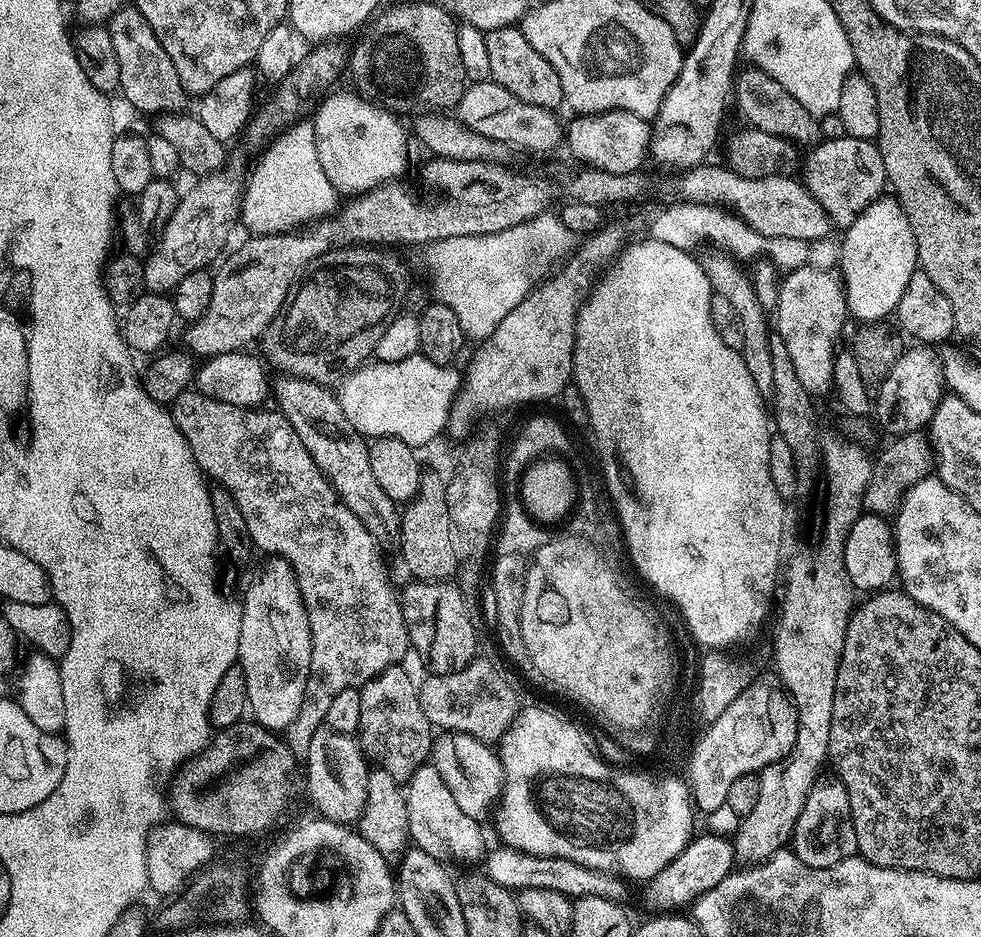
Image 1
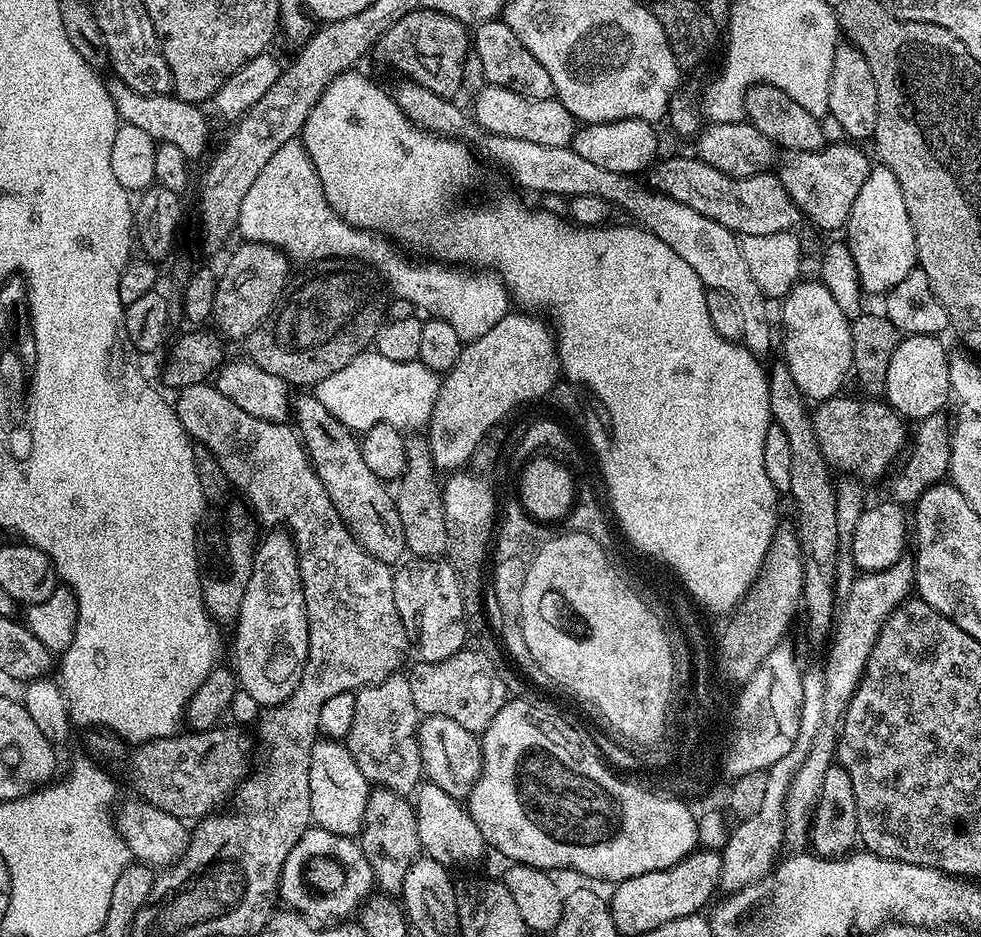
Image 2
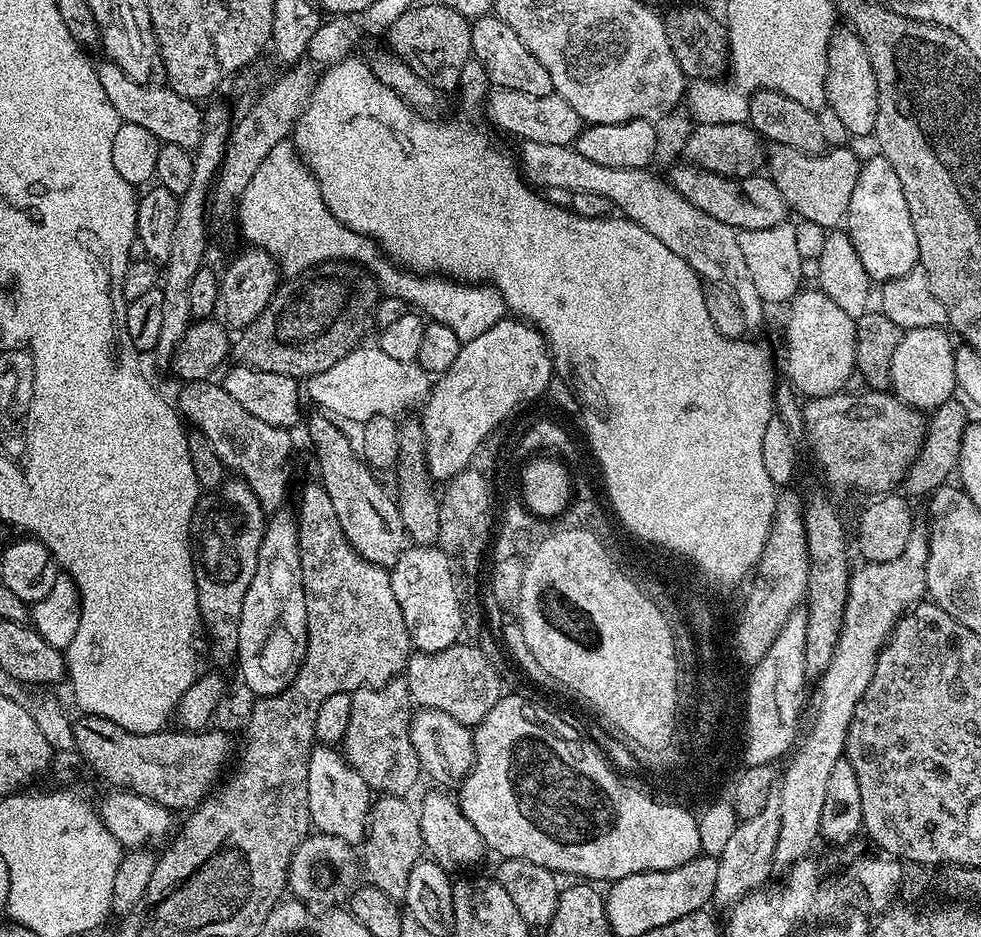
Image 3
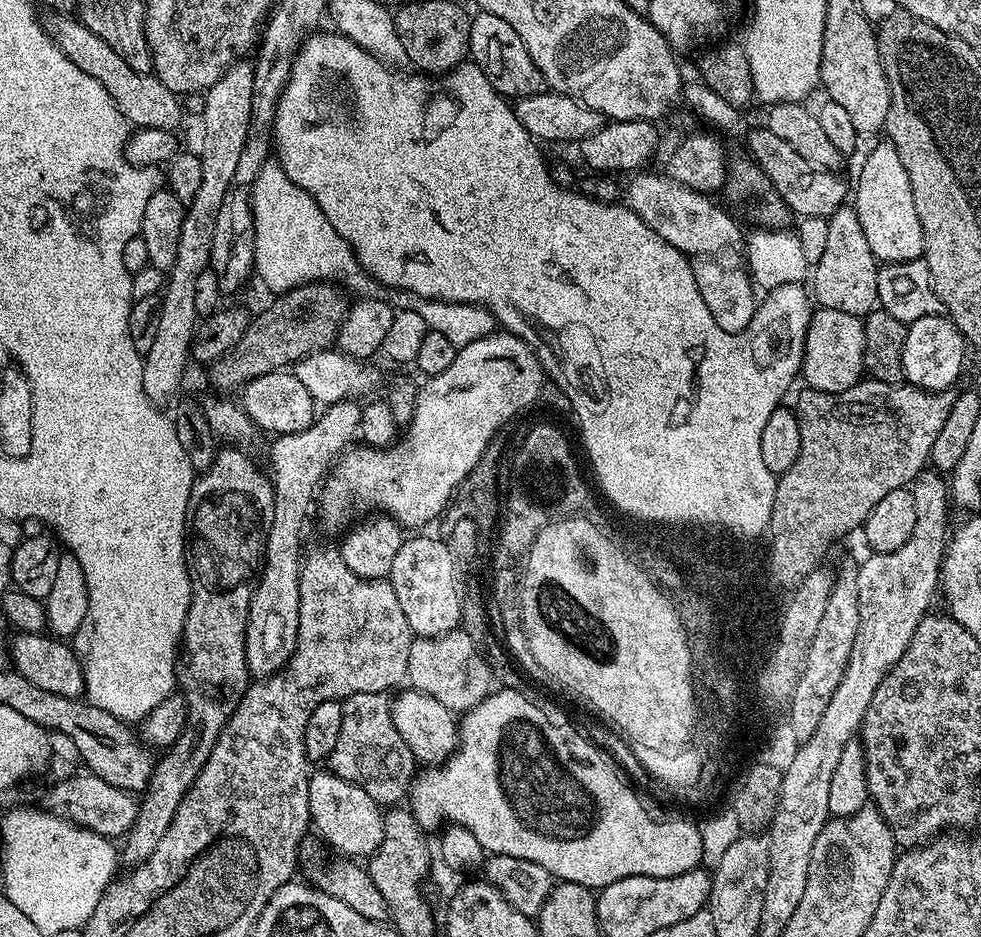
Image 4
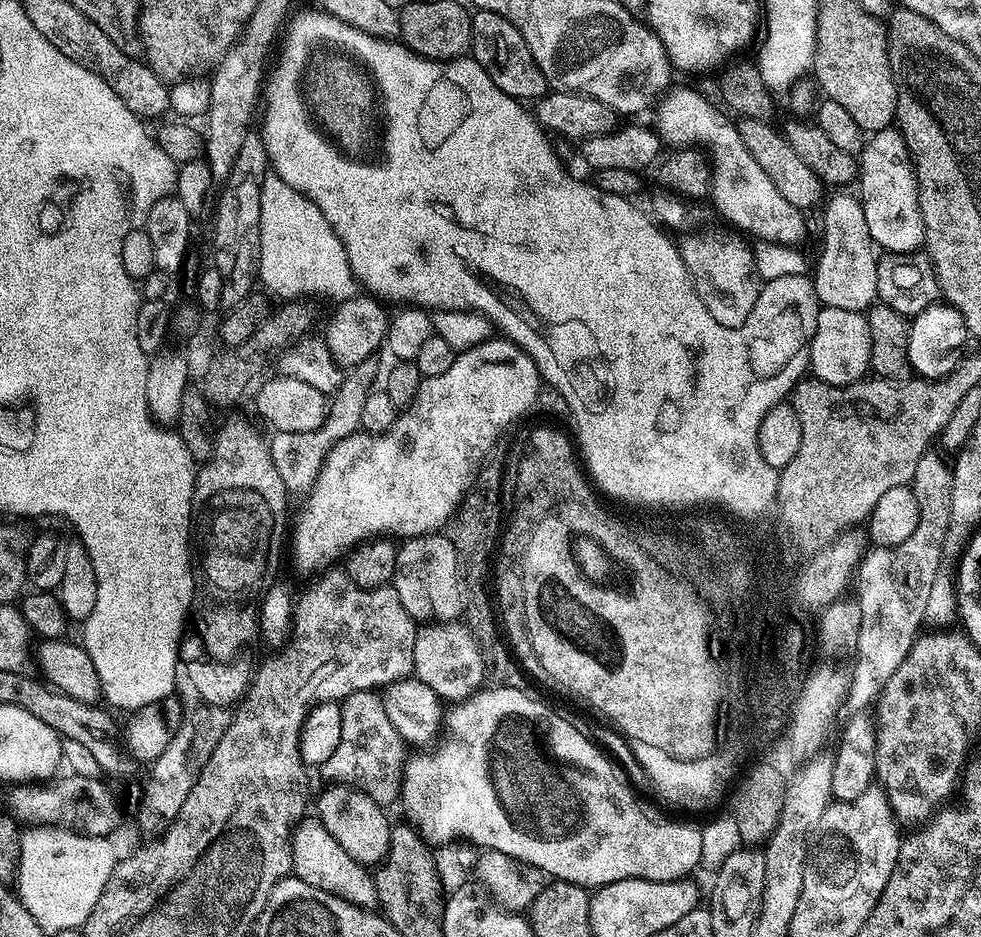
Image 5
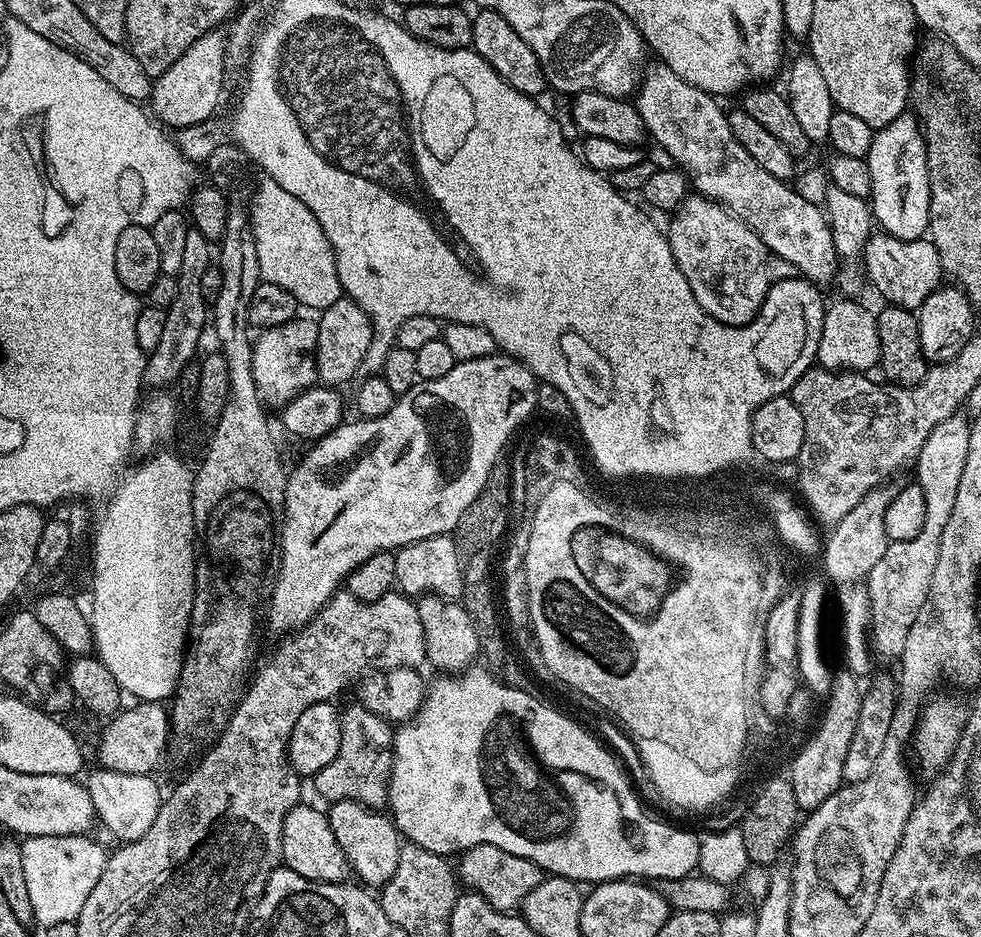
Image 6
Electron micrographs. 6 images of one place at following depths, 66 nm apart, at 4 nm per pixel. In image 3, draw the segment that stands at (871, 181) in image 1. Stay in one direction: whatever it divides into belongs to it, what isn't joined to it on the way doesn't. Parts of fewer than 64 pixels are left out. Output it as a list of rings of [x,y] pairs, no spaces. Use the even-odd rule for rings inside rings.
[[[773,143],[766,152],[766,172],[782,190],[789,209],[804,220],[817,224],[823,230],[832,230],[845,219],[850,206],[850,194],[858,186],[861,157],[851,152],[851,147],[829,147],[821,155],[808,155],[788,145]]]

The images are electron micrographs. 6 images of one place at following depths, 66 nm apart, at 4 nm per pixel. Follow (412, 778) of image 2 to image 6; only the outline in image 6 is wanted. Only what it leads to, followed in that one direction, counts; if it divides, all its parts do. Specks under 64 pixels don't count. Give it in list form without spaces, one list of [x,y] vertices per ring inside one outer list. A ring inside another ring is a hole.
[[[356,702],[353,708],[340,712],[342,742],[338,754],[330,766],[326,766],[314,778],[316,792],[327,802],[353,800],[373,810],[388,808],[388,783],[392,777],[392,746],[394,728],[378,714]]]

